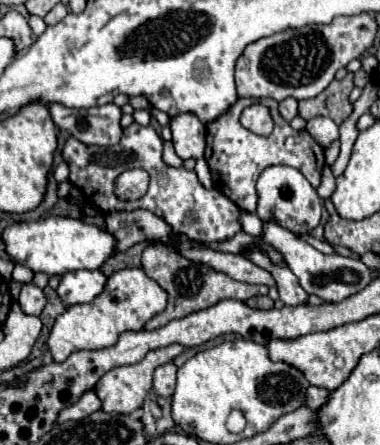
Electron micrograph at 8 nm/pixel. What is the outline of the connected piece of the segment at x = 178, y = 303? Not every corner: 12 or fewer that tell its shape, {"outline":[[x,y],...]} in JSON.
{"outline":[[164,243],[144,249],[142,269],[168,293],[144,325],[248,301],[266,285],[234,281],[180,257]]}

